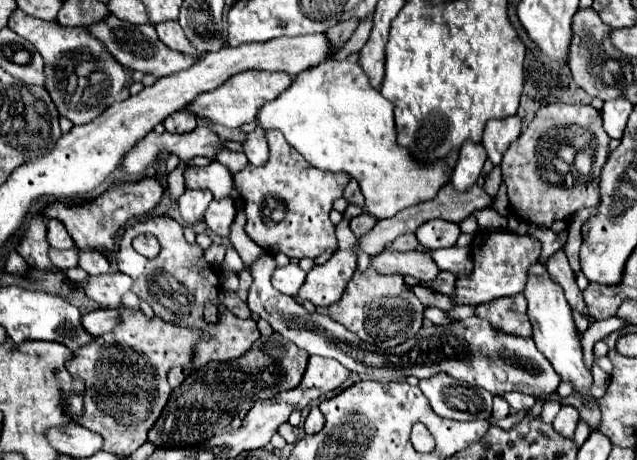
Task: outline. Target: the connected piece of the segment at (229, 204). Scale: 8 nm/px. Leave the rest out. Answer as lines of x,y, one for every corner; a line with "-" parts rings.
223,199
223,201
211,201
211,205
207,207
205,213
205,223
207,227
217,233
219,237
227,237
229,235
229,227
235,219
235,203
233,199

